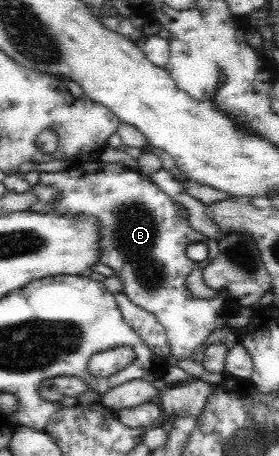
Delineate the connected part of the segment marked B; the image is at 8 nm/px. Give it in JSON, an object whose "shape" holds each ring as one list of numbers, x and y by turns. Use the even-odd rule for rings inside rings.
{"shape":[[121,162,83,163,78,169,58,171,58,173,42,173,39,175,38,184,52,185,63,193,63,199,56,204,44,205,38,202,28,207,28,212,40,212,43,215,54,215,62,217,76,217,92,215,92,220,100,223,100,259,96,263,102,263,112,269,114,277,122,284,121,292,136,307,152,313,166,330,168,345,172,348,173,362,180,359,192,359,192,356,200,347,205,345,205,339,213,329,224,328,230,319,240,311,241,305,224,290,216,290,216,295,210,298,193,297,186,288,186,278,192,271,200,269,203,271,211,263,219,252,218,241,210,240,200,231,194,230,184,219,181,212,188,211,187,208,174,201,168,193,164,193,157,185,152,183,148,177,132,171],[192,241,206,243,210,247,210,255,204,263,190,263,184,255,186,245]]}

